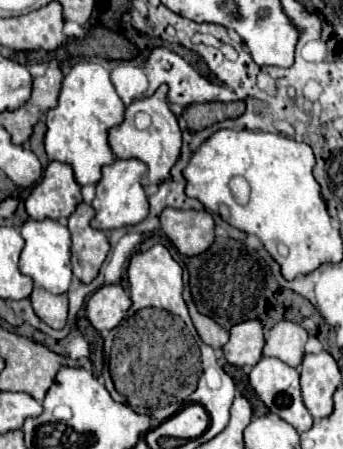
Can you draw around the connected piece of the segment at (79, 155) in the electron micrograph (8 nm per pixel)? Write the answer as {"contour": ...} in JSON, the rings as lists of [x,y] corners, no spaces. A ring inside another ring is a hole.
{"contour":[[[97,62],[75,64],[63,80],[59,104],[47,112],[45,150],[49,160],[69,164],[81,186],[97,184],[97,180],[101,180],[101,168],[115,160],[115,154],[107,144],[107,128],[121,124],[123,112],[125,104],[111,84],[109,70]]]}

